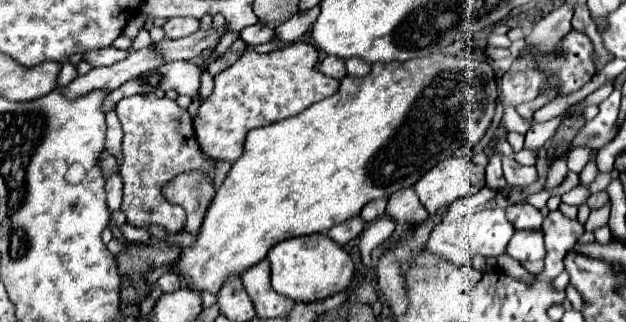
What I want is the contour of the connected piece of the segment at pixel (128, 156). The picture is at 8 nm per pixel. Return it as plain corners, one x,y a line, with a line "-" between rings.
137,94
123,98
117,104
117,116
123,126
123,166
121,166
121,178
123,178
123,204
121,210
127,216
127,222
135,226
149,226
159,224
169,234
175,234
183,230
185,226
185,212
169,204
161,188
175,178
177,174
201,170
209,178
215,176
213,164
201,158
199,144
195,140
193,132
193,120
185,108
181,108
171,98
157,98
155,94

